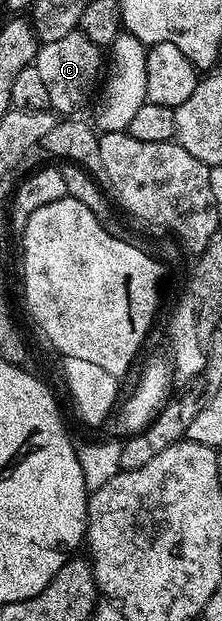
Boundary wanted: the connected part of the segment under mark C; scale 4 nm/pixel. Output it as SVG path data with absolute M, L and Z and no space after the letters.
M74 31L63 35L63 39L55 39L55 43L44 43L38 48L35 64L39 75L47 86L49 109L61 115L73 115L94 96L103 77L102 46L91 43L87 35Z

